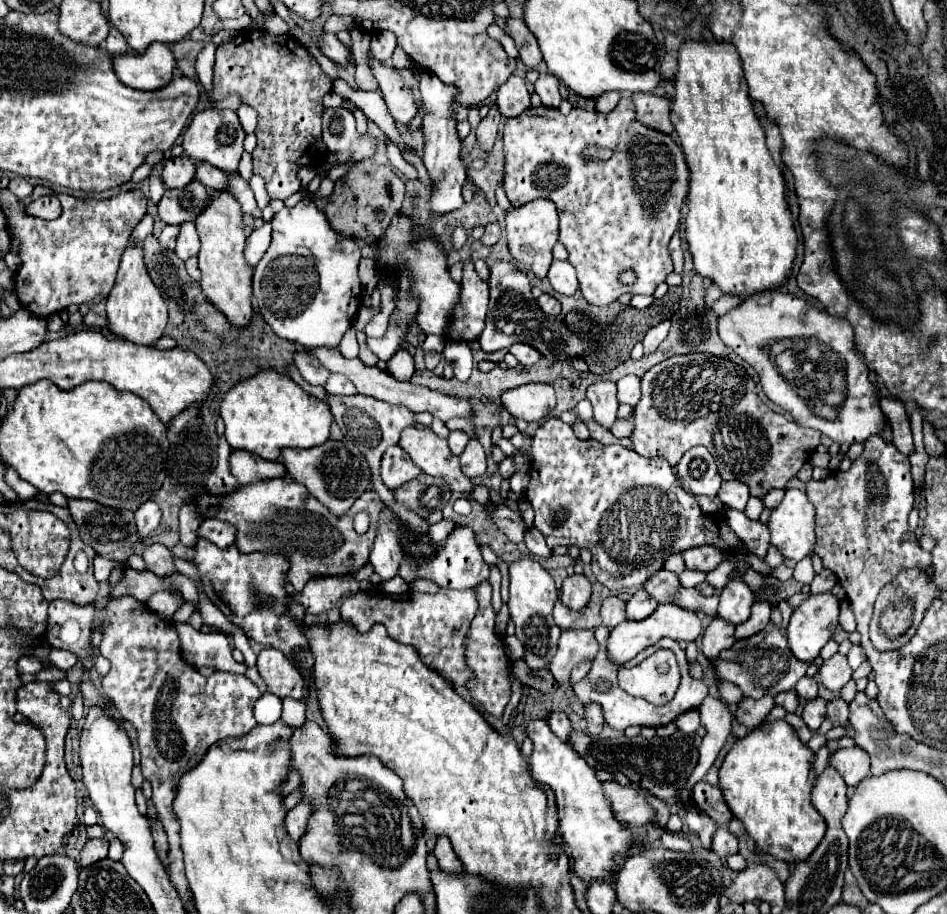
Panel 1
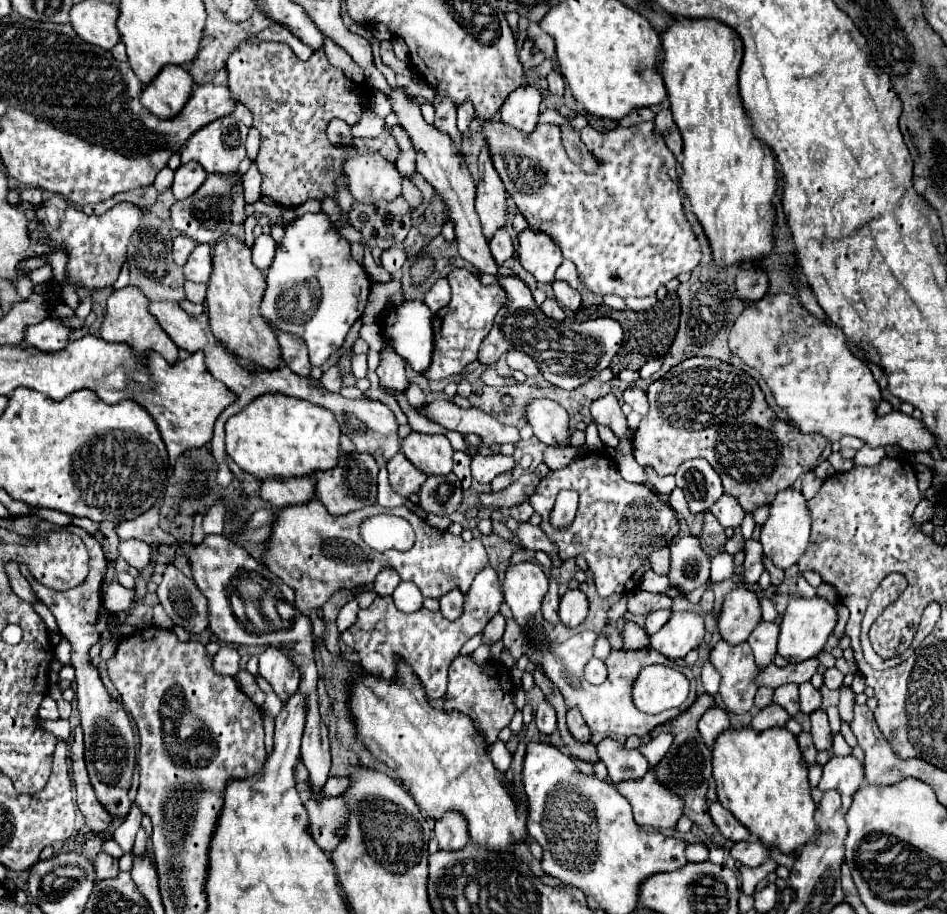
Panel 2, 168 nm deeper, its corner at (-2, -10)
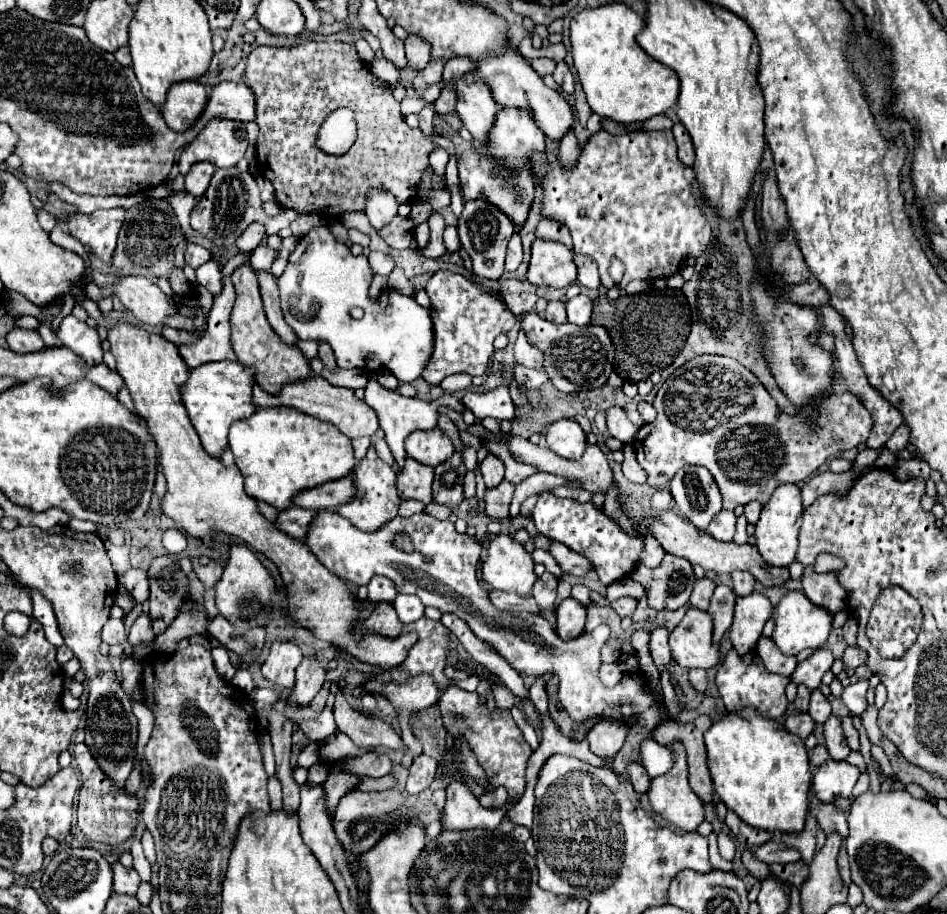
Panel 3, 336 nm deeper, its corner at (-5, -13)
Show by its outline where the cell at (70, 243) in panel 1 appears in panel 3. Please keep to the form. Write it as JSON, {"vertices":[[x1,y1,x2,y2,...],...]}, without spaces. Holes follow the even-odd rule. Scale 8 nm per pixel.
{"vertices":[[125,208,97,210,93,214,69,214,69,234,105,264,111,264,119,230,125,226]]}

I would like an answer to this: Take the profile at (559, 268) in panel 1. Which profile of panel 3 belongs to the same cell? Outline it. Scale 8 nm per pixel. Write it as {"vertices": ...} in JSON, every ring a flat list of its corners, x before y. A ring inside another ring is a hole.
{"vertices":[[579,294,579,296,571,298,571,300,567,300,565,306,567,306,567,320,569,322,579,324,579,326,589,324,591,310,593,310,593,302,585,294]]}

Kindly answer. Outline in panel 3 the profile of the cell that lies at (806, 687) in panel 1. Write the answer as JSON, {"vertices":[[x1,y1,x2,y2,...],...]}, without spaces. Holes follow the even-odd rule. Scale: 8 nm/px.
{"vertices":[[813,690,813,692,811,692,809,714,811,714,811,718,813,718,815,722,819,722,819,724,823,724,823,722,829,718,829,714,831,714,831,704,829,704,829,700,827,700,819,690]]}

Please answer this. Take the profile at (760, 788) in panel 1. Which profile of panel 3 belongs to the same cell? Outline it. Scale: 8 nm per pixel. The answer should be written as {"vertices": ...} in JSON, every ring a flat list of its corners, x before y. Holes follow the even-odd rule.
{"vertices":[[747,708,745,712,733,712,727,714,723,720,713,722,713,726,705,732,705,746,717,796,729,810,737,812,737,816,745,824,767,832,795,834,803,830,809,812,811,776,809,776,809,754,799,736,793,736,779,722,763,718,751,708]]}

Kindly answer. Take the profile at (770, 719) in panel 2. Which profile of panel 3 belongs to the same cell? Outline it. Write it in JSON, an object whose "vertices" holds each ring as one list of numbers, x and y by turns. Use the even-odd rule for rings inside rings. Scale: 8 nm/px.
{"vertices":[[801,712,801,714,793,714,793,716,787,716,787,720,783,722,783,726,791,732,791,734,797,734,801,740,805,740,811,732,813,732,813,718,807,714,807,712]]}

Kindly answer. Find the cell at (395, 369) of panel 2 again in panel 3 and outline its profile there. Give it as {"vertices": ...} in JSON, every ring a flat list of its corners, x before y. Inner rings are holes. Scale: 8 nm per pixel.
{"vertices":[[370,374,365,386,365,402,375,408,377,416,379,416,379,424,381,428,385,430,385,440,395,456,395,462,397,462,397,468,401,468,403,460,405,460,405,440,409,438,409,432,417,432,417,430,431,430,435,428,437,424,437,406,427,406,425,402,421,402,419,398,407,398,407,396,401,396,399,392,395,390,387,390,383,388,378,382,378,374]]}

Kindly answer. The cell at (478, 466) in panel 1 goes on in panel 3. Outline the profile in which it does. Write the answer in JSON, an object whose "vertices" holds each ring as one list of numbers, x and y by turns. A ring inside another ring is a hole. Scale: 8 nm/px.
{"vertices":[[489,454,479,464,479,468,481,468,481,474,483,474,483,480,485,480,485,486,487,488,497,486,505,478,505,464,495,454]]}

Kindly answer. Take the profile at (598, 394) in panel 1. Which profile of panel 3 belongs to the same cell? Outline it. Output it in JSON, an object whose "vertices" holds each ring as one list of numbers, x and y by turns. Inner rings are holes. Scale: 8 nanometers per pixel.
{"vertices":[[611,406,607,410,607,428,613,438,617,438,625,444,633,442,635,434,637,434,637,428,629,422,629,418,621,406]]}

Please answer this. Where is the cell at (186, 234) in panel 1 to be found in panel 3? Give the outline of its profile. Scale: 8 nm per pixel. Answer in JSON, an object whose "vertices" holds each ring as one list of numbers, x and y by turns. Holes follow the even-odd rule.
{"vertices":[[207,260,205,264,201,264,197,270,195,270,195,276,197,276,197,282,207,288,213,296,221,294,221,272,219,272,219,266,215,264,215,260]]}

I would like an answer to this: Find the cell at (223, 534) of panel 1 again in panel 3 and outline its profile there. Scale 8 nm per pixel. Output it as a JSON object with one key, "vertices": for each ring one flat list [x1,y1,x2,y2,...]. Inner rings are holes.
{"vertices":[[287,508,287,510,279,510,279,516,275,520,275,526,285,532,287,536,295,538,295,540,303,540,305,532,309,528,309,522,313,520,313,516,317,514,317,510,305,510,305,508]]}

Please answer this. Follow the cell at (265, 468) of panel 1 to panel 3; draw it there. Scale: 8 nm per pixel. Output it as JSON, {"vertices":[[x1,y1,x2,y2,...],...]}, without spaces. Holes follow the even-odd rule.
{"vertices":[[345,476,295,494,293,506,309,510,335,510,337,504,345,504,349,496,353,496,353,480,351,476]]}

